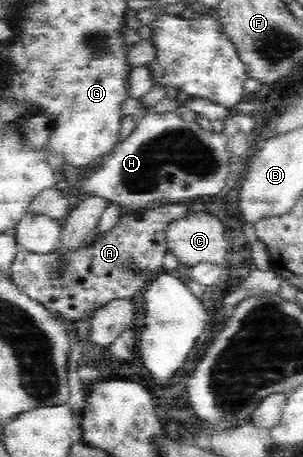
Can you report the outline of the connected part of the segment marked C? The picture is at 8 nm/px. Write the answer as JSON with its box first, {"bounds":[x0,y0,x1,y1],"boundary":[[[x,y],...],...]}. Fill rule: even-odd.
{"bounds":[165,209,231,274],"boundary":[[[190,209],[182,217],[172,220],[166,226],[165,240],[167,250],[179,261],[184,274],[198,263],[214,263],[226,267],[224,259],[230,252],[231,246],[226,240],[226,227],[222,219],[210,211],[206,213]]]}

